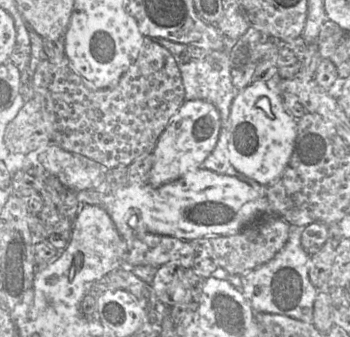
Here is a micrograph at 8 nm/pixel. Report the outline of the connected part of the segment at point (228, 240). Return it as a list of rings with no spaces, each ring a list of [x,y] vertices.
[[[271,211],[259,215],[235,234],[190,240],[196,255],[210,258],[217,267],[232,275],[243,275],[271,260],[286,244],[291,225]]]

